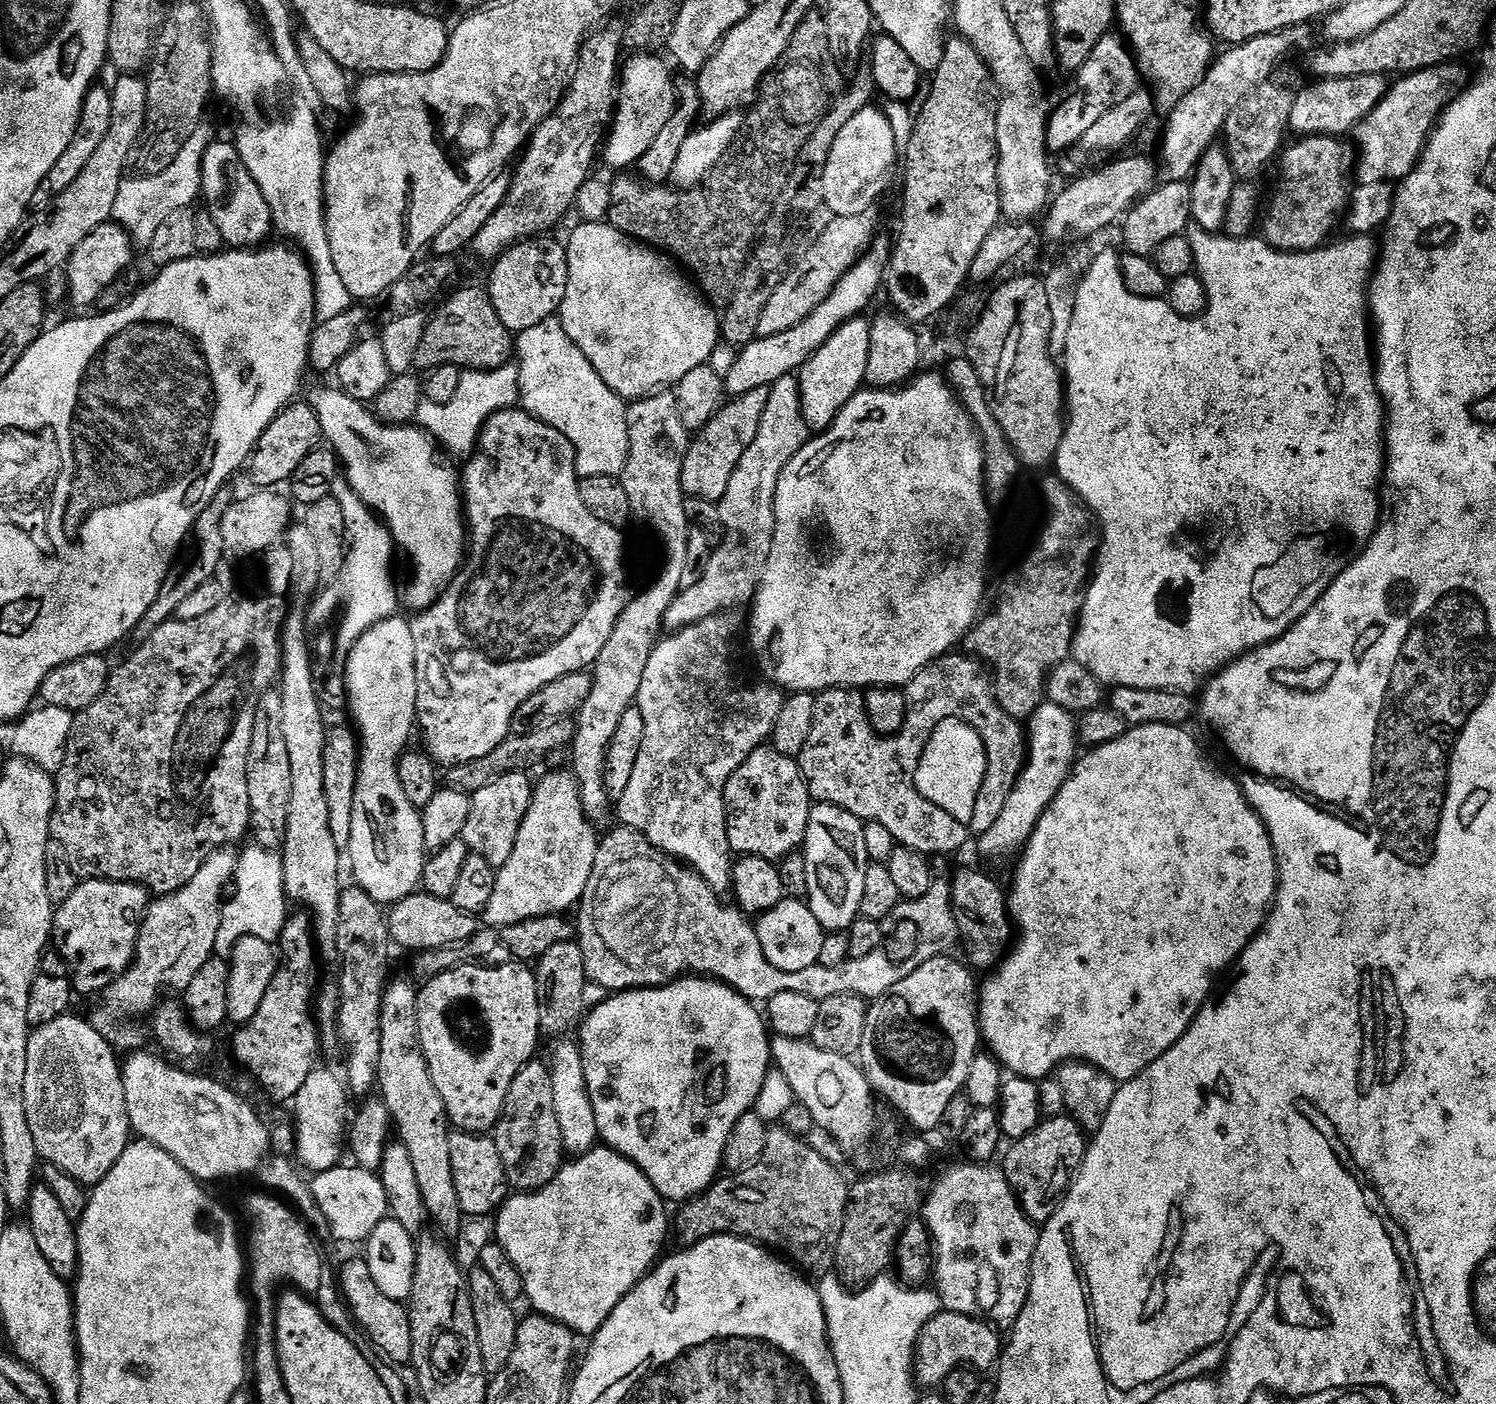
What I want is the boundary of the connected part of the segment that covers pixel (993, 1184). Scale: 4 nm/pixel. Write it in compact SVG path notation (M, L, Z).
M963 1162L948 1168L936 1180L936 1185L931 1185L922 1209L922 1219L927 1224L932 1242L936 1250L936 1275L934 1277L935 1291L940 1294L940 1303L949 1312L965 1312L967 1316L983 1314L997 1329L1008 1330L1020 1317L1020 1311L1028 1302L1028 1287L1032 1285L1032 1259L1040 1241L1037 1225L1022 1210L1020 1199L1014 1194L1010 1182L1005 1178L1003 1169L988 1162Z

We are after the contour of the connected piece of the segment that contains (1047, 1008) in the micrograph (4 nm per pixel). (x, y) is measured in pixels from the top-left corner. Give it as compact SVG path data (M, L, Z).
M1137 724L1129 727L1127 732L1122 734L1114 742L1106 742L1102 746L1085 751L1072 765L1072 773L1066 778L1062 790L1050 802L1050 806L1042 814L1042 818L1037 822L1036 829L1032 831L1032 837L1022 848L1024 857L1020 860L1020 865L1016 868L1016 877L1012 880L1012 888L1008 892L1008 911L1014 925L1015 940L1010 951L1000 961L998 967L991 973L988 981L981 983L978 988L978 1003L980 1006L980 1034L983 1043L988 1044L987 1051L1000 1061L1001 1065L1013 1076L1025 1076L1027 1080L1037 1082L1051 1077L1059 1069L1061 1064L1068 1063L1069 1060L1084 1060L1087 1064L1098 1066L1106 1074L1110 1074L1117 1082L1133 1080L1142 1070L1146 1070L1155 1060L1162 1058L1170 1046L1174 1046L1186 1034L1188 1027L1194 1022L1194 1018L1209 1003L1213 995L1212 983L1216 980L1216 975L1223 968L1231 969L1239 960L1240 955L1246 950L1246 946L1252 939L1264 931L1264 924L1268 921L1268 914L1272 910L1272 904L1276 900L1276 891L1280 885L1280 866L1276 861L1276 850L1272 845L1272 835L1268 832L1268 827L1264 825L1264 819L1253 810L1252 803L1244 797L1244 789L1240 787L1235 779L1231 780L1224 772L1219 772L1210 761L1204 757L1202 749L1196 745L1194 737L1188 733L1187 727L1162 726L1161 724Z

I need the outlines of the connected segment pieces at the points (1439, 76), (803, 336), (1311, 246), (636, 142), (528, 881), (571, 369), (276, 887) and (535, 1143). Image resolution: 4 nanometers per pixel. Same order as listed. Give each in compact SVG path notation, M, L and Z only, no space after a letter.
M1463 63L1439 64L1421 72L1401 75L1397 84L1389 87L1387 94L1370 110L1370 114L1354 130L1360 143L1358 148L1358 178L1360 184L1370 182L1399 182L1411 174L1428 145L1432 129L1436 127L1449 104L1460 95L1469 83L1469 73L1464 73Z
M883 238L877 239L860 257L858 263L844 275L842 282L838 282L838 286L834 288L830 298L826 298L826 302L822 302L822 306L818 306L818 310L814 310L814 314L810 314L810 318L798 322L798 326L794 326L794 330L785 330L777 336L757 338L749 342L745 348L739 349L734 366L730 366L727 376L724 377L727 395L732 398L745 396L750 390L768 388L774 382L778 382L778 378L786 378L799 373L806 361L843 324L864 314L868 303L875 298L876 291L879 288L881 291L882 285L885 283L889 259L889 241L887 244Z
M1306 136L1295 141L1297 144L1289 143L1287 147L1281 151L1278 157L1278 165L1280 164L1280 177L1276 180L1276 189L1272 192L1272 201L1267 201L1266 215L1262 220L1262 228L1264 224L1264 232L1262 232L1263 239L1268 241L1272 248L1277 248L1280 252L1314 252L1317 248L1325 247L1333 239L1332 231L1336 227L1341 227L1342 221L1345 219L1348 205L1350 203L1350 187L1348 188L1348 175L1353 175L1354 172L1354 152L1344 145L1343 139L1334 136Z
M636 54L631 58L633 60L625 59L623 61L622 71L618 76L618 95L614 119L610 125L610 131L607 133L606 143L602 148L603 159L605 156L612 168L624 168L620 170L628 170L631 164L632 167L639 165L642 154L646 154L646 150L650 150L650 142L654 142L654 138L658 138L662 126L666 126L666 122L670 118L672 107L676 104L674 76L668 73L667 66L659 60L661 57L656 54Z
M571 771L552 772L542 777L540 784L538 780L532 793L530 810L522 822L522 830L518 830L518 842L514 842L514 854L510 854L510 862L497 871L494 895L490 898L490 906L486 906L482 913L483 923L499 930L528 919L571 913L571 908L575 909L585 899L592 883L592 871L602 843L601 837L596 837L596 832L597 825L588 819L580 797L580 781Z
M553 318L538 326L530 326L530 330L519 333L518 344L521 349L525 348L522 380L526 385L526 400L528 396L527 411L570 438L576 451L576 471L581 477L619 477L628 461L628 404L621 396L614 394L606 382L602 382L598 370L590 366L586 354L578 350L559 319Z
M252 848L239 853L234 877L234 891L227 897L226 903L220 909L215 955L221 960L231 961L234 946L247 936L262 938L268 944L275 945L290 915L290 901L284 892L283 855L276 850Z
M533 1058L517 1074L504 1112L494 1129L498 1154L506 1166L506 1178L517 1193L534 1192L549 1184L560 1173L566 1162L562 1126L558 1126L558 1113L554 1108L554 1082L552 1069L540 1058Z

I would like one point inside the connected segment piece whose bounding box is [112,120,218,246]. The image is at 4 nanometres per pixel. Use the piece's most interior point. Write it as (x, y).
(143, 204)

